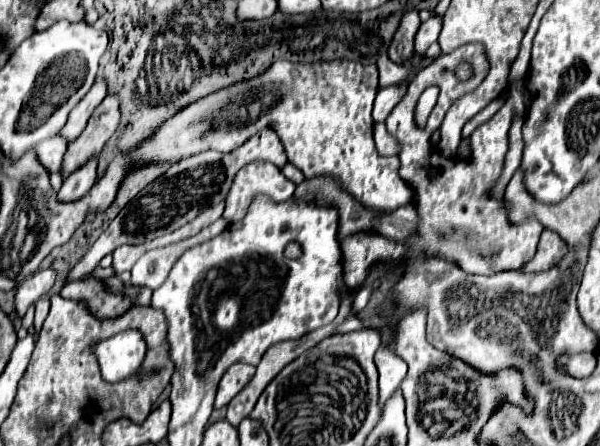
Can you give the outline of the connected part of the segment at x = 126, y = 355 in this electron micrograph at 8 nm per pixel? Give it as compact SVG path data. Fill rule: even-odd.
M124 330L96 342L94 356L98 358L102 378L106 382L120 382L140 370L146 358L146 340L138 330Z

